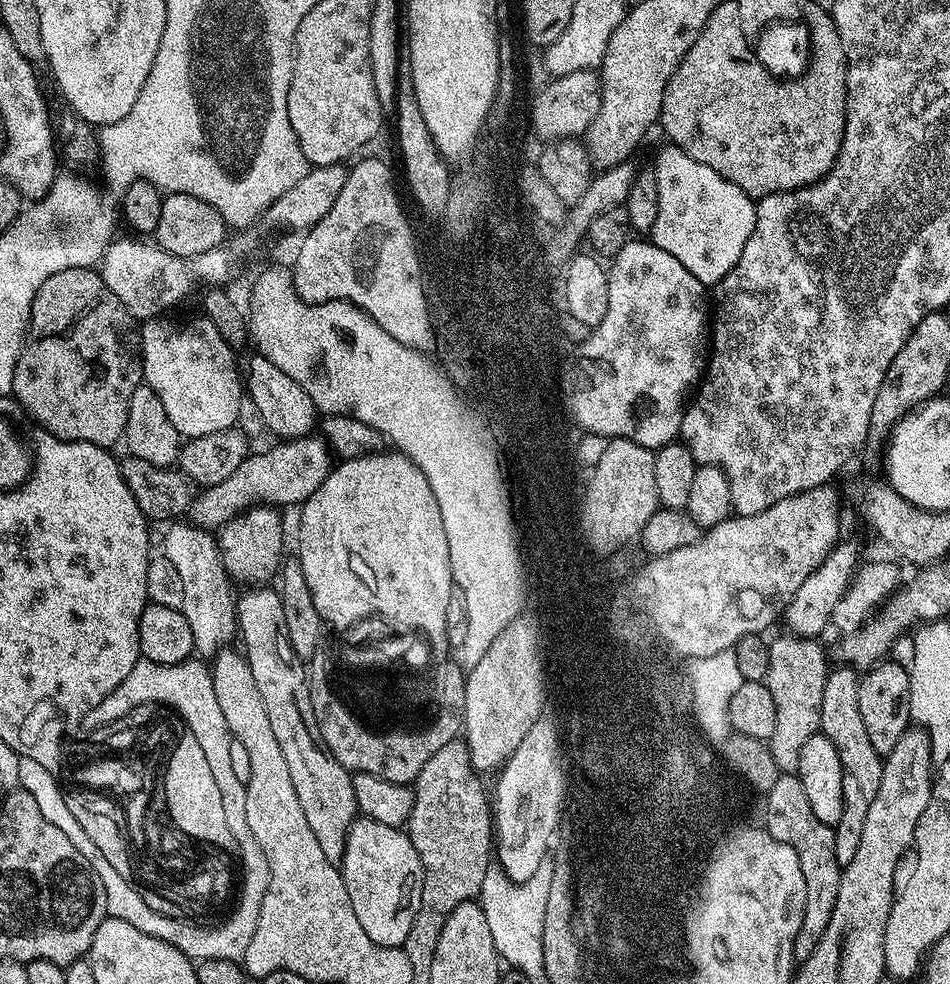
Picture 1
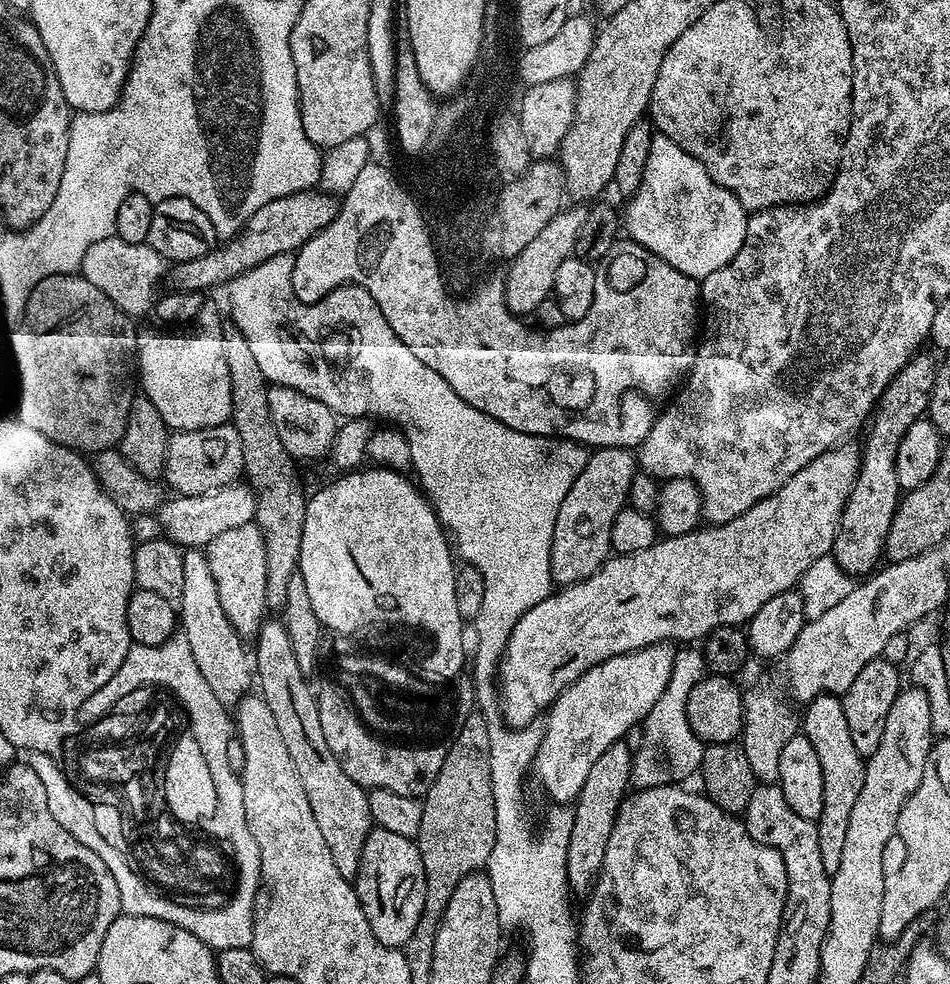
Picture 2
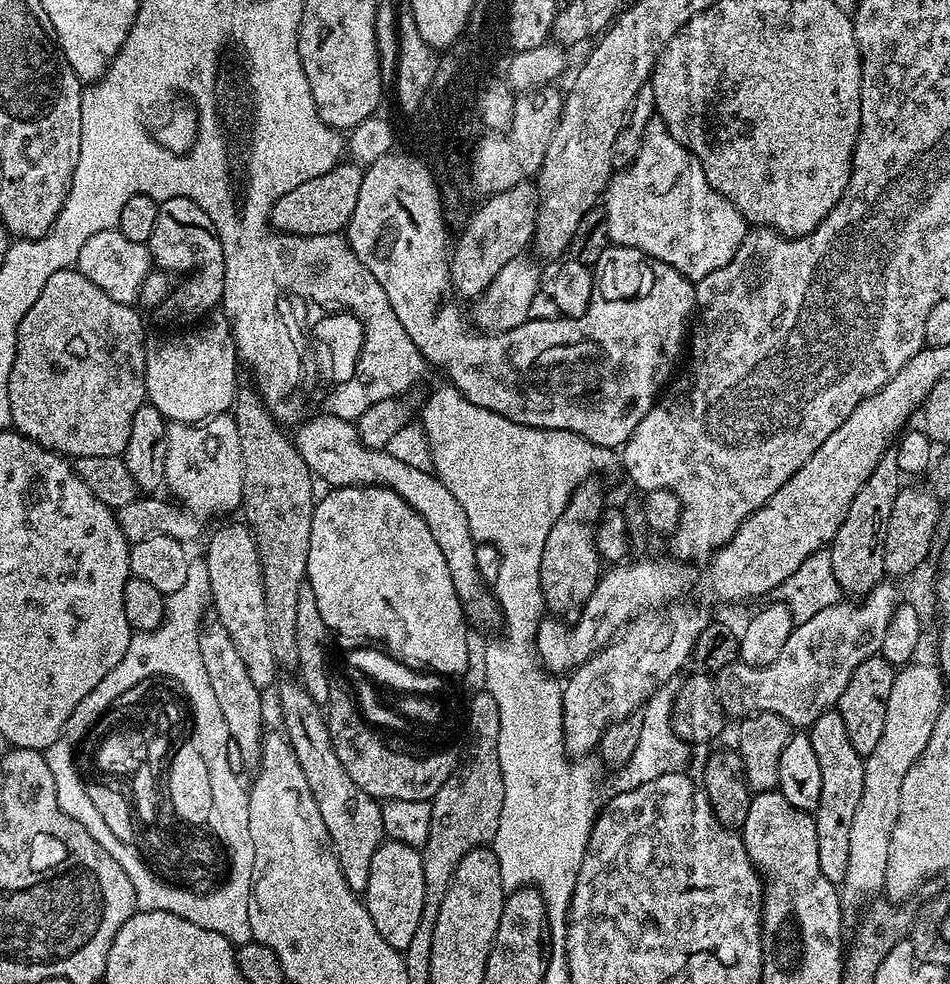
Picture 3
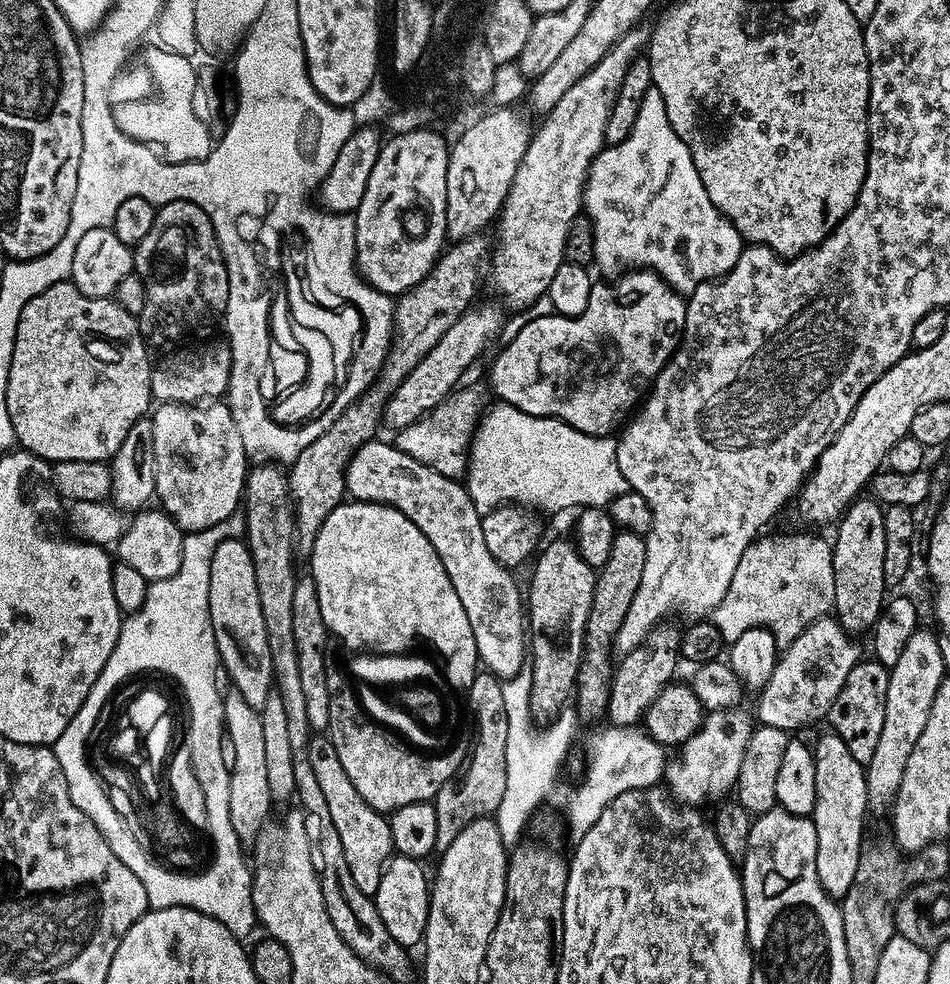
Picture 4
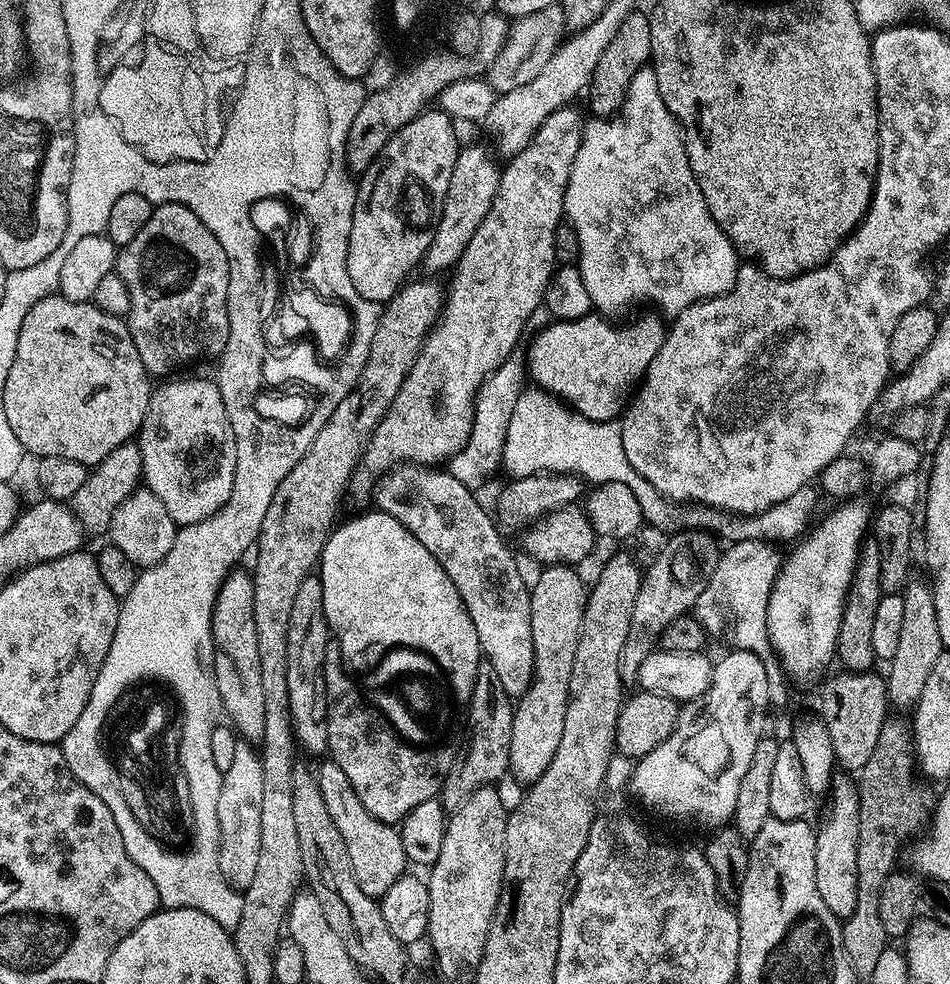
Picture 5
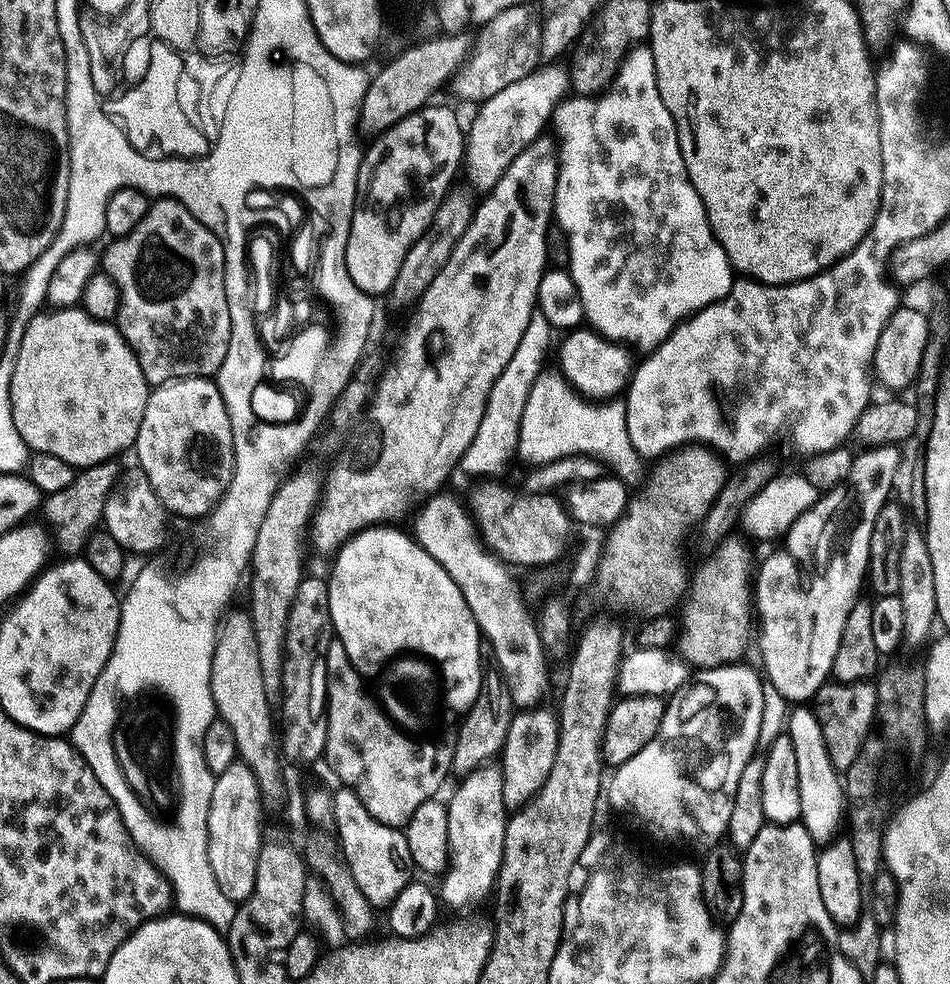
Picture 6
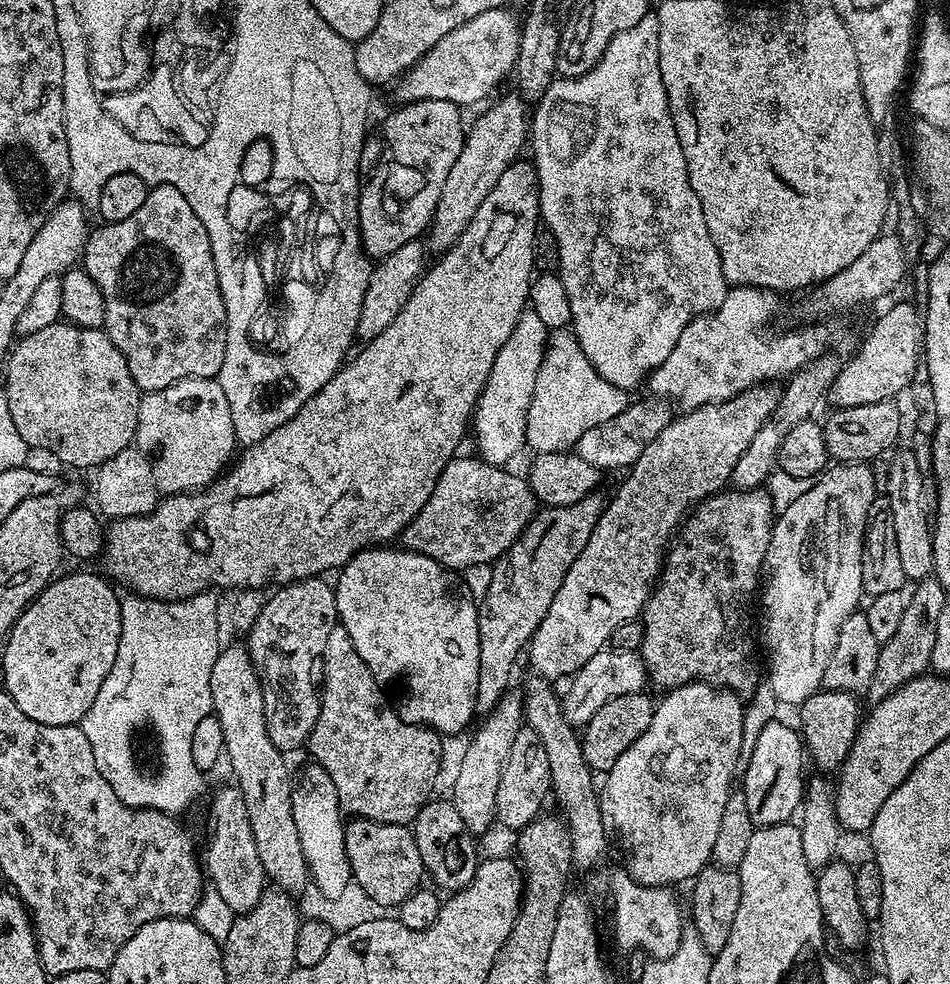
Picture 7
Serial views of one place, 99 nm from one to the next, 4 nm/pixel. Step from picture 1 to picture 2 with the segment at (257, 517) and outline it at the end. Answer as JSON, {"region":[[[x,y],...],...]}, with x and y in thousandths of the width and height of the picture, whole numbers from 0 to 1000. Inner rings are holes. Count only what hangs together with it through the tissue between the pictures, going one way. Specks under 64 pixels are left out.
{"region":[[[267,530],[238,539],[229,543],[217,558],[221,581],[234,608],[234,620],[242,628],[242,634],[255,648],[265,648],[273,643],[274,635],[280,629],[280,555],[276,539]],[[279,622],[279,623],[278,623]],[[262,646],[262,647],[261,647]]]}

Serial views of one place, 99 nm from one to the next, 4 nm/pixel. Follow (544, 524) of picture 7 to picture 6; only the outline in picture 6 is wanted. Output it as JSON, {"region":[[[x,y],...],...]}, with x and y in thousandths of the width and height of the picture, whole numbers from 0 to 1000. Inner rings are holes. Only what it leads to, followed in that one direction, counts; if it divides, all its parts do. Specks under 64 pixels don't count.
{"region":[[[511,682],[509,692],[503,701],[503,709],[499,709],[499,717],[487,725],[484,741],[480,744],[480,752],[476,756],[476,785],[487,791],[499,782],[504,780],[527,767],[533,746],[537,742],[537,734],[541,727],[541,716],[537,709],[535,692],[529,690],[525,682]]]}

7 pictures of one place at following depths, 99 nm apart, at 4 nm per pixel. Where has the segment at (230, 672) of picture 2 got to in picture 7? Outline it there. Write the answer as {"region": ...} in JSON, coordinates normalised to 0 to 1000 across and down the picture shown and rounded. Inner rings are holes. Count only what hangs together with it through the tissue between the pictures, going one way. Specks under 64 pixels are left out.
{"region":[[[241,799],[236,801],[223,813],[223,855],[219,858],[219,878],[217,874],[217,890],[221,895],[222,901],[227,903],[229,909],[234,909],[234,913],[238,916],[238,921],[242,921],[242,925],[246,925],[251,929],[254,927],[262,927],[267,925],[267,921],[272,921],[272,917],[276,913],[276,909],[280,905],[280,891],[276,875],[272,873],[272,860],[267,860],[267,843],[263,843],[263,827],[259,827],[259,811],[255,811],[252,801]]]}

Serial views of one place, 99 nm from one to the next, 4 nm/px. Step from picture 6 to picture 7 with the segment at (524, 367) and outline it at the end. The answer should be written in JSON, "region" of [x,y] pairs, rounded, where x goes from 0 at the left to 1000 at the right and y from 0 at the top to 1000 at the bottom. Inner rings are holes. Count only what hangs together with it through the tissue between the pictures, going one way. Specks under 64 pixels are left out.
{"region":[[[553,315],[545,323],[537,343],[524,356],[520,372],[516,372],[516,384],[507,396],[504,412],[499,420],[501,451],[505,454],[504,466],[511,472],[531,474],[554,455],[554,425],[558,417],[558,404],[562,404],[562,387],[571,372],[573,357],[577,351],[578,334],[566,324],[566,319]]]}

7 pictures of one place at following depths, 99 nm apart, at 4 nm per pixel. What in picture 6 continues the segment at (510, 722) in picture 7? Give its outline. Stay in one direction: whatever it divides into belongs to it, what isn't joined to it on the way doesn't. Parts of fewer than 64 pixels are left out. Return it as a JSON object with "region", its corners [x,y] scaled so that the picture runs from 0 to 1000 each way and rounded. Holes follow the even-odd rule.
{"region":[[[515,774],[493,786],[483,794],[484,798],[476,805],[476,810],[469,813],[472,822],[472,874],[473,879],[466,887],[461,911],[468,920],[497,919],[514,907],[519,905],[522,890],[526,886],[526,877],[531,867],[531,849],[537,828],[536,822],[531,819],[528,811],[528,791],[531,784],[525,775]]]}

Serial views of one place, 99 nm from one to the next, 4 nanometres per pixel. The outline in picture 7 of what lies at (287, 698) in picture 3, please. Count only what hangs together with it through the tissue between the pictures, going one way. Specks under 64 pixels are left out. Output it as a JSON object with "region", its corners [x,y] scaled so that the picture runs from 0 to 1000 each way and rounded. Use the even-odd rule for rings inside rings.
{"region":[[[371,831],[363,836],[362,843],[364,870],[368,876],[371,892],[395,917],[420,923],[423,917],[427,917],[427,913],[432,913],[432,909],[443,901],[445,894],[442,893],[447,893],[448,887],[433,840]]]}

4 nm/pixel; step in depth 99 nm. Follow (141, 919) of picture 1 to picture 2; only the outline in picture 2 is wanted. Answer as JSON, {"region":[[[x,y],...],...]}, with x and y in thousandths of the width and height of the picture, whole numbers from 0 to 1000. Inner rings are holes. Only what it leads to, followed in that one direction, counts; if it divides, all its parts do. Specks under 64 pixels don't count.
{"region":[[[186,644],[179,647],[171,657],[149,657],[148,654],[140,653],[138,661],[133,665],[133,669],[124,681],[124,685],[120,685],[120,689],[116,689],[116,693],[112,693],[112,697],[107,697],[107,701],[100,703],[95,710],[86,715],[84,718],[83,735],[85,737],[96,738],[102,732],[108,732],[111,728],[121,725],[124,713],[142,707],[143,703],[151,699],[172,701],[184,707],[189,712],[195,727],[195,737],[198,739],[196,747],[207,752],[206,758],[213,762],[214,769],[217,770],[218,782],[221,783],[222,794],[225,795],[225,802],[228,807],[227,827],[222,834],[221,841],[231,853],[242,859],[244,868],[248,871],[248,885],[251,887],[248,900],[244,913],[239,919],[235,919],[232,923],[200,923],[193,917],[186,917],[184,914],[169,909],[163,901],[158,900],[157,895],[139,881],[139,875],[136,874],[135,870],[128,868],[128,864],[120,864],[117,854],[106,848],[103,839],[99,839],[99,835],[95,832],[95,818],[92,811],[83,805],[79,796],[73,792],[68,782],[64,777],[63,782],[55,773],[56,769],[54,767],[35,767],[32,772],[34,782],[36,783],[36,787],[40,787],[40,791],[44,791],[44,799],[48,803],[48,815],[53,819],[53,827],[57,827],[57,831],[61,831],[63,838],[75,850],[82,852],[82,856],[86,856],[86,860],[99,864],[103,868],[103,872],[107,872],[107,876],[112,876],[116,888],[120,888],[120,896],[124,896],[124,904],[126,905],[126,925],[129,930],[153,931],[154,933],[174,935],[192,945],[196,945],[200,949],[204,949],[213,957],[217,957],[220,963],[224,965],[231,965],[233,963],[260,963],[265,958],[265,932],[269,922],[269,913],[274,905],[274,869],[272,868],[272,856],[267,856],[267,848],[263,848],[263,839],[259,835],[259,823],[255,815],[253,790],[249,785],[242,780],[241,771],[238,768],[239,755],[246,748],[246,736],[242,731],[241,721],[237,716],[232,715],[229,709],[225,709],[225,701],[221,701],[221,697],[217,693],[213,681],[208,681],[208,673],[204,673],[204,665],[200,661],[200,652],[198,649],[192,644]]]}

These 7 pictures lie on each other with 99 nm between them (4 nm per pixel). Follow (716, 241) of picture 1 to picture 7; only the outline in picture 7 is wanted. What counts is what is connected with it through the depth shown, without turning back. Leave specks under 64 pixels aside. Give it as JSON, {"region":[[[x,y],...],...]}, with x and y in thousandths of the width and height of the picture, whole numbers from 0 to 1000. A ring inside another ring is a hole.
{"region":[[[689,14],[678,16],[661,30],[649,35],[638,47],[634,59],[617,75],[595,77],[581,82],[575,96],[571,96],[571,100],[563,103],[558,114],[558,154],[559,150],[558,163],[564,168],[566,181],[568,222],[572,231],[577,232],[587,246],[587,279],[600,303],[602,338],[613,352],[613,360],[621,364],[625,376],[629,376],[629,380],[634,380],[638,388],[658,396],[666,396],[665,394],[672,393],[673,390],[675,393],[687,376],[697,372],[701,364],[705,364],[705,356],[709,356],[714,339],[718,339],[718,335],[722,335],[722,331],[731,323],[760,311],[768,292],[760,278],[760,266],[747,242],[747,234],[743,234],[739,205],[735,205],[735,197],[731,197],[731,189],[726,189],[722,157],[718,157],[714,132],[709,132],[709,120],[705,116],[701,91],[697,87],[697,71],[693,67],[693,18]]]}

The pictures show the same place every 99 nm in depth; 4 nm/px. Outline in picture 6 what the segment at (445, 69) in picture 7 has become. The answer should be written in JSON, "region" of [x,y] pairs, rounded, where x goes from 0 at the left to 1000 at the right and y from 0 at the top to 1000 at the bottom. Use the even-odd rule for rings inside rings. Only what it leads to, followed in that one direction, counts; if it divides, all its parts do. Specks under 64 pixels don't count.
{"region":[[[555,3],[549,6],[537,6],[537,10],[528,10],[528,14],[520,17],[515,24],[508,25],[492,55],[492,60],[481,69],[474,81],[474,88],[488,102],[508,104],[516,101],[524,91],[533,91],[537,83],[545,83],[545,79],[554,79],[554,75],[564,72],[568,60],[568,25],[565,17],[560,17],[559,7]]]}

